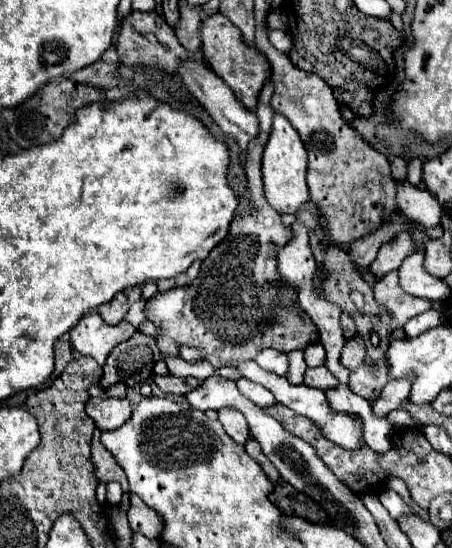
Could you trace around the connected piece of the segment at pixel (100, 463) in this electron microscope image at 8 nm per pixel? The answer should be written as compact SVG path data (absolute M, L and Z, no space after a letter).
M95 430L93 440L91 440L91 460L93 460L93 470L95 470L97 482L107 484L107 482L117 480L121 484L123 492L129 493L129 486L127 486L127 480L125 480L125 472L115 462L115 458L101 446L99 436L101 436L101 432Z

